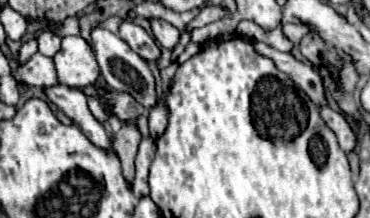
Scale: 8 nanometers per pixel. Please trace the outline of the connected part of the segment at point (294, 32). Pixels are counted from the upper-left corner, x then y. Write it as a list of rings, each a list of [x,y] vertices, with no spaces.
[[[284,24],[282,30],[284,30],[286,38],[288,38],[292,44],[298,44],[298,42],[302,40],[302,36],[308,34],[310,26],[308,26],[308,24]]]

